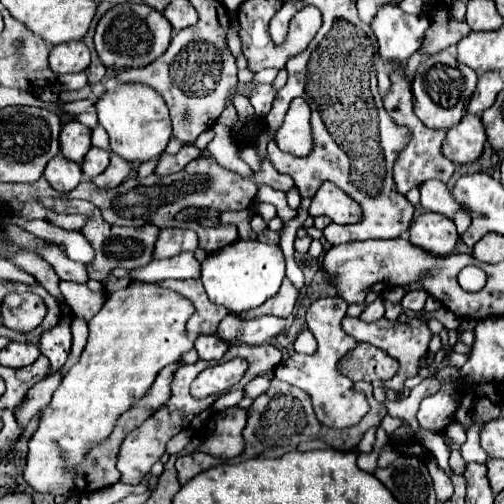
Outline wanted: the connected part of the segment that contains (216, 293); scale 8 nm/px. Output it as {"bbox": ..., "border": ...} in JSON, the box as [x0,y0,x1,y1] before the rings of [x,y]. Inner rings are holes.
{"bbox":[201,240,285,312],"border":[[[235,240],[233,244],[207,254],[201,262],[201,282],[207,296],[231,312],[243,312],[261,306],[267,298],[277,294],[285,278],[285,258],[279,246],[263,244],[259,240]]]}

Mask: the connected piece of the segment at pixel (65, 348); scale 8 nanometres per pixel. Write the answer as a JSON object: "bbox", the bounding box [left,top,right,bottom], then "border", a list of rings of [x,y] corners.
{"bbox":[39,316,71,374],"border":[[[63,316],[53,330],[45,332],[41,336],[39,348],[41,354],[49,358],[49,366],[51,366],[49,374],[59,372],[65,366],[71,352],[71,318]]]}

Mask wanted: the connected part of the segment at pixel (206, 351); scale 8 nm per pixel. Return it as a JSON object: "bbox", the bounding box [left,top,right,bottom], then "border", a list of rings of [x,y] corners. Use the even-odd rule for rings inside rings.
{"bbox":[195,336,229,360],"border":[[[199,336],[195,340],[195,350],[199,352],[201,360],[221,360],[223,354],[227,352],[229,344],[221,340],[219,336]]]}

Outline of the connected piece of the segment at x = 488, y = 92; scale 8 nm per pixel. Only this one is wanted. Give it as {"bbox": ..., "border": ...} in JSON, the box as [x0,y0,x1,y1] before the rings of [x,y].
{"bbox":[467,72,503,116],"border":[[[485,72],[485,76],[479,76],[479,84],[471,96],[467,112],[481,116],[487,108],[493,106],[501,88],[503,88],[503,78],[499,72]]]}

